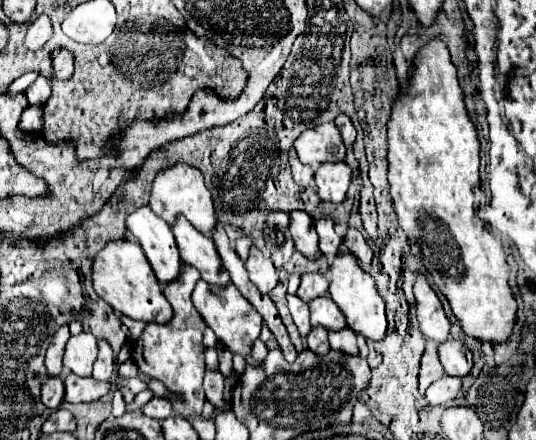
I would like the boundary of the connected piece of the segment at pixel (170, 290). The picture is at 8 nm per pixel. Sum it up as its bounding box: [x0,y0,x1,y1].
[132,265,206,419]

